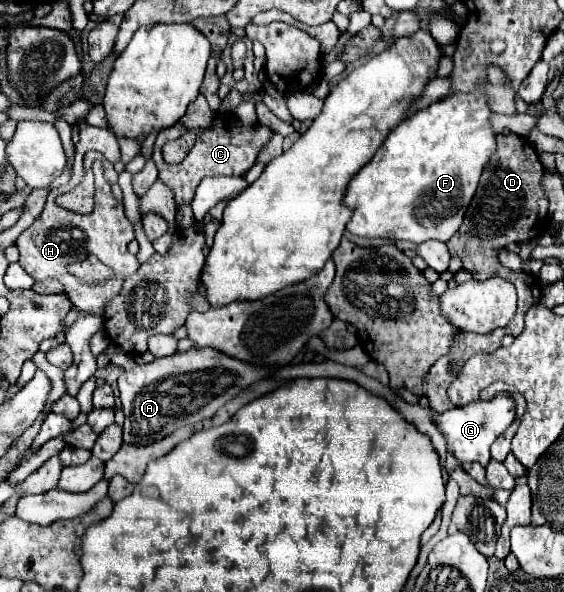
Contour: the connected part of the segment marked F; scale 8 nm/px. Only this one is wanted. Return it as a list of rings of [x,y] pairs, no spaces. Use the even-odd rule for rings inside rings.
[[[457,93],[403,119],[395,129],[391,129],[363,171],[349,181],[343,197],[343,205],[353,211],[347,231],[367,239],[379,237],[387,241],[413,243],[435,239],[447,243],[459,231],[465,211],[479,185],[483,167],[495,153],[495,133],[491,131],[489,117],[491,111],[481,93]]]

